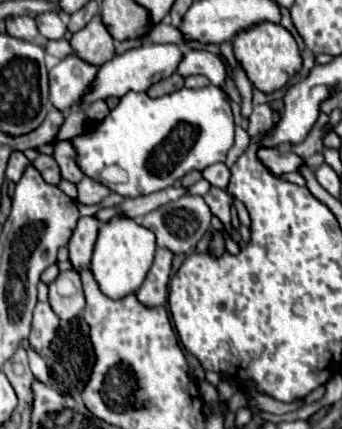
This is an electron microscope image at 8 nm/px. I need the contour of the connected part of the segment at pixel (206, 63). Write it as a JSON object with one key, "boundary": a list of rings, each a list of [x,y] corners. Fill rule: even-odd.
{"boundary":[[[182,46],[182,62],[178,64],[176,72],[182,78],[202,74],[214,86],[222,86],[224,78],[226,78],[226,66],[218,56],[214,56],[208,50],[194,50],[188,46]]]}

